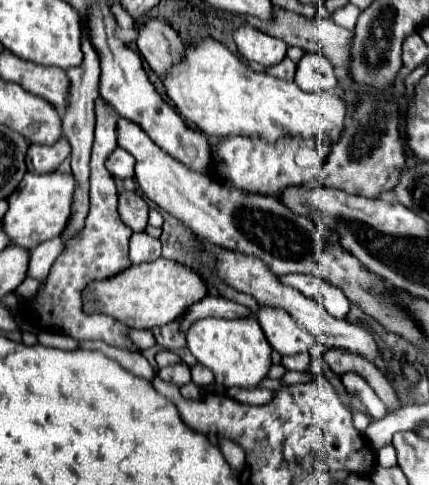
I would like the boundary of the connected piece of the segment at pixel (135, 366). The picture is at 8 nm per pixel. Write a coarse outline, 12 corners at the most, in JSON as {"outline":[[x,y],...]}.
{"outline":[[80,342],[82,348],[98,348],[134,376],[148,382],[156,376],[142,354],[126,352],[104,342]]}

